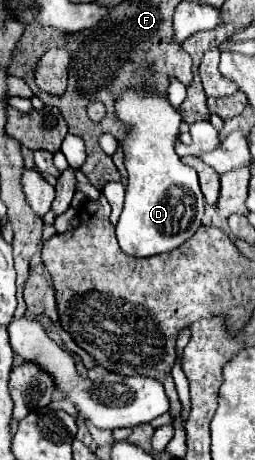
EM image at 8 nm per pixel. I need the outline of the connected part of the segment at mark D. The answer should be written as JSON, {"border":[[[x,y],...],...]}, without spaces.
{"border":[[[143,90],[123,92],[115,108],[117,116],[129,126],[129,136],[123,140],[129,184],[125,190],[125,206],[117,222],[119,246],[127,256],[135,258],[171,252],[197,232],[205,206],[197,172],[183,164],[173,150],[181,116],[171,108],[165,96]]]}

